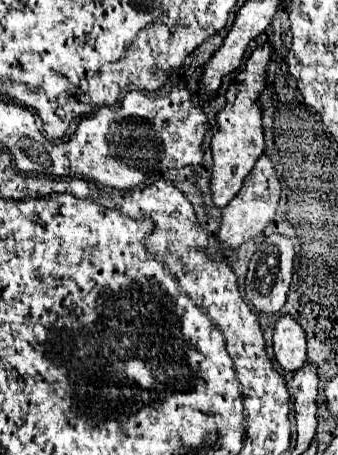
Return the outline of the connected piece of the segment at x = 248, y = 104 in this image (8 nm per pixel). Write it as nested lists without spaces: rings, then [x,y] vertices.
[[[263,44],[255,48],[245,62],[245,70],[239,72],[237,82],[229,86],[225,98],[227,106],[217,114],[217,134],[211,138],[211,154],[213,154],[213,174],[211,174],[211,198],[215,208],[227,206],[239,192],[245,176],[251,172],[255,160],[263,154],[265,140],[261,130],[261,108],[257,104],[259,92],[265,88],[265,66],[271,58],[271,44]]]

